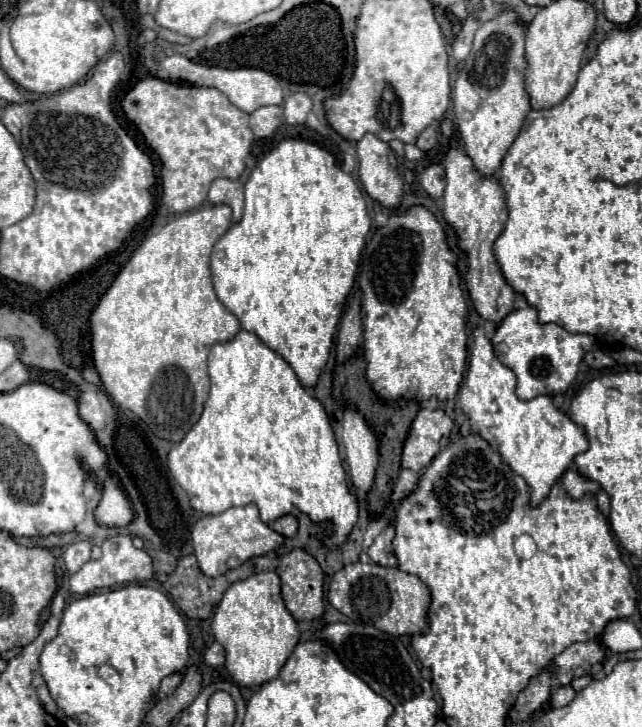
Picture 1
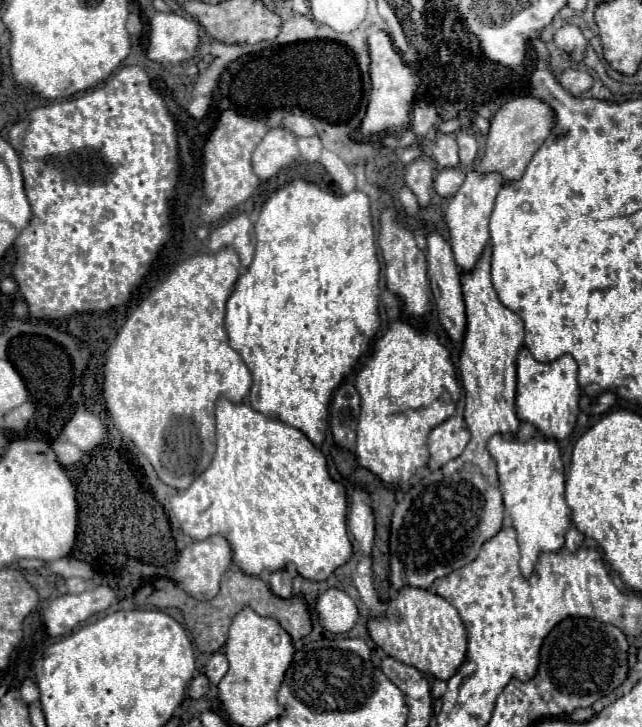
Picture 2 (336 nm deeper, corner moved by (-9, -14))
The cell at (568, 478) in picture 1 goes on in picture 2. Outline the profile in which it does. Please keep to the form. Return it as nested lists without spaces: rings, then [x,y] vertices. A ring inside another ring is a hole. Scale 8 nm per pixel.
[[[571,526],[565,538],[567,538],[567,540],[565,540],[565,548],[571,550],[571,552],[575,552],[575,550],[581,546],[581,542],[583,542],[585,536],[583,536],[583,532],[579,532],[575,526]]]

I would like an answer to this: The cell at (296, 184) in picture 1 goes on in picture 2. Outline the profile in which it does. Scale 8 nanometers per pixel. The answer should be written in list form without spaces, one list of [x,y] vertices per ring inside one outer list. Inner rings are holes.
[[[295,178],[291,182],[287,182],[283,188],[279,188],[277,192],[273,192],[269,196],[269,200],[263,204],[261,214],[257,218],[255,224],[255,234],[257,234],[257,246],[255,246],[255,256],[251,262],[251,266],[237,278],[233,292],[227,300],[227,314],[225,314],[225,328],[229,334],[229,344],[233,350],[237,350],[243,358],[243,362],[247,364],[247,368],[251,370],[253,376],[253,386],[249,392],[249,404],[271,416],[271,418],[279,418],[285,424],[299,428],[313,444],[321,444],[327,432],[327,414],[329,414],[329,402],[331,402],[331,394],[334,394],[337,384],[348,375],[349,370],[355,366],[355,362],[361,358],[361,354],[365,354],[371,338],[377,334],[379,330],[379,312],[377,312],[377,304],[379,304],[379,262],[377,262],[377,250],[375,250],[375,240],[373,240],[373,226],[371,226],[371,212],[369,212],[369,198],[355,190],[351,194],[333,194],[327,190],[321,190],[317,184],[307,182],[303,178]]]

